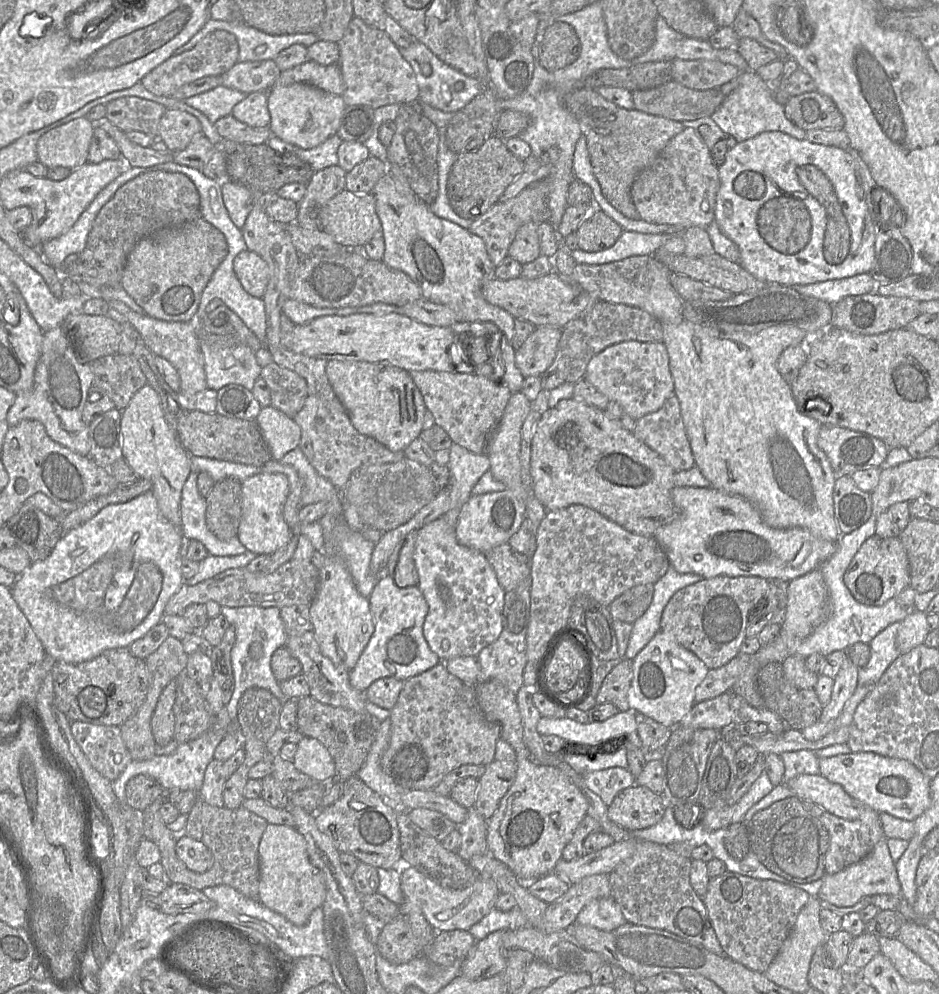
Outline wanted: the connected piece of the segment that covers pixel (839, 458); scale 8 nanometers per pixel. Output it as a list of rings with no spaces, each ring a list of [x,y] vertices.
[[[822,425],[817,439],[836,478],[872,467],[883,467],[889,447],[869,434],[839,426]]]

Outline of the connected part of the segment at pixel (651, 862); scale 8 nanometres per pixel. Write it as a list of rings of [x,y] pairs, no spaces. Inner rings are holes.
[[[640,841],[637,850],[627,860],[620,863],[609,875],[612,897],[618,903],[627,923],[660,929],[681,938],[699,944],[706,950],[719,955],[726,955],[709,920],[706,907],[690,884],[690,866],[692,860],[683,857],[667,845],[650,841]]]

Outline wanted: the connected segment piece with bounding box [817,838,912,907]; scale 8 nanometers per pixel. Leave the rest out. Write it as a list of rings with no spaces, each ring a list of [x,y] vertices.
[[[887,838],[880,840],[872,851],[858,863],[844,870],[825,875],[823,885],[817,898],[821,902],[828,902],[837,907],[850,907],[858,903],[862,898],[880,894],[888,894],[897,897],[902,904],[912,907],[902,896],[901,885],[898,880],[895,864],[891,858]]]

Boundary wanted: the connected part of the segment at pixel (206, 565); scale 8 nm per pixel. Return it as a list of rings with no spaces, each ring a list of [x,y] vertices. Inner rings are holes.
[[[251,551],[235,556],[208,555],[199,562],[199,571],[191,579],[185,580],[188,585],[195,585],[210,579],[228,569],[246,567],[258,555]]]

